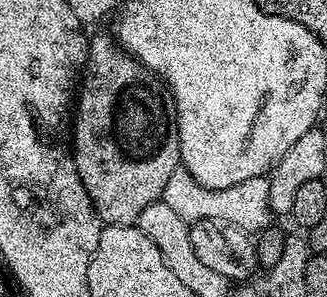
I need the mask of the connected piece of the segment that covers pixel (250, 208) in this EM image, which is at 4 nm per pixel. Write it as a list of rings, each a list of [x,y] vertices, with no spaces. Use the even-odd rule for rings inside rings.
[[[183,165],[176,167],[170,175],[162,196],[162,201],[189,223],[200,219],[224,220],[249,233],[258,233],[269,226],[272,214],[268,206],[270,200],[269,183],[265,176],[250,178],[228,189],[214,190],[202,186]]]

